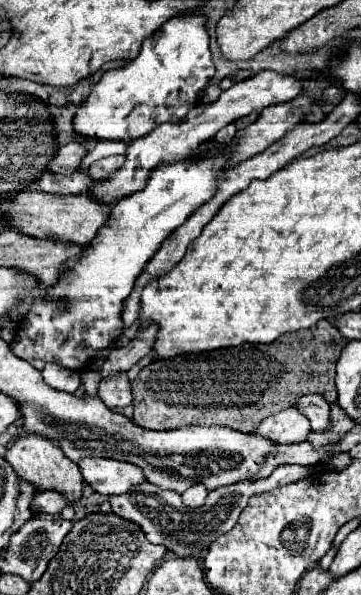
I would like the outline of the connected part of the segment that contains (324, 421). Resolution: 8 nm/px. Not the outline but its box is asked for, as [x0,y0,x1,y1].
[296,395,330,433]

